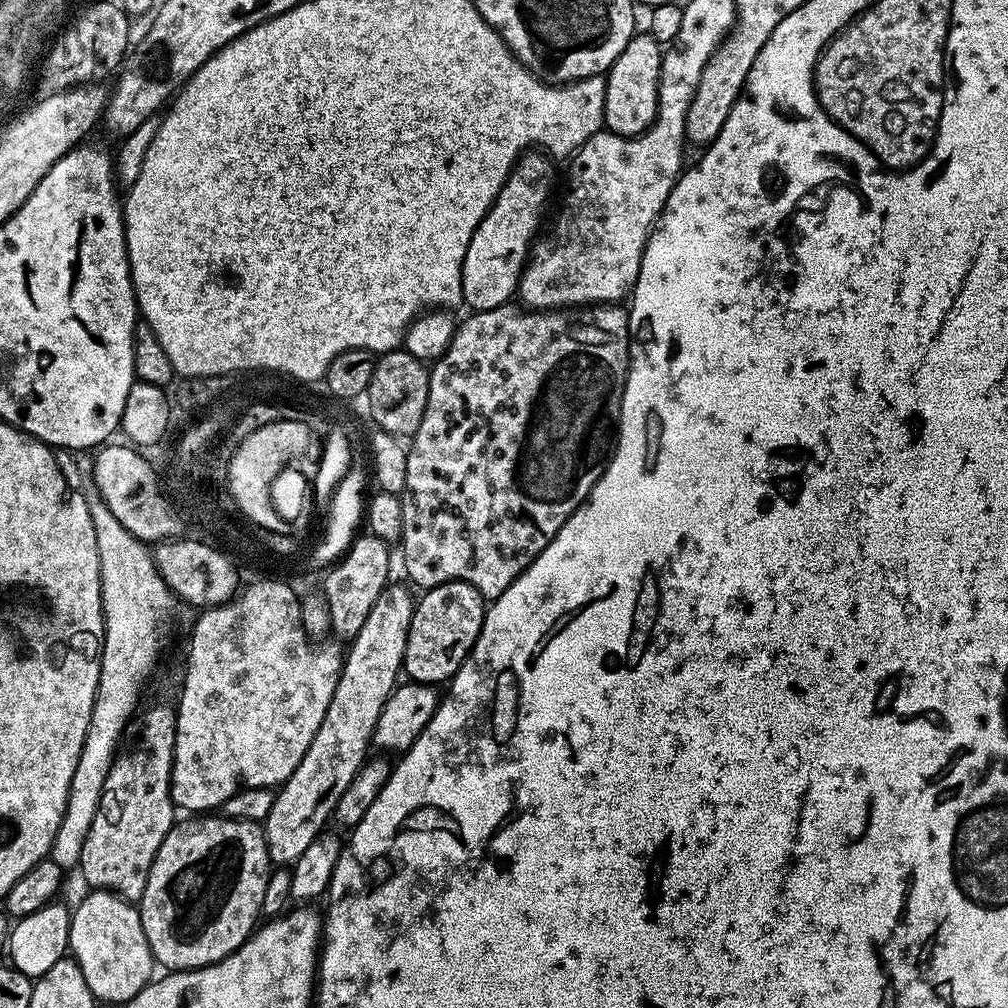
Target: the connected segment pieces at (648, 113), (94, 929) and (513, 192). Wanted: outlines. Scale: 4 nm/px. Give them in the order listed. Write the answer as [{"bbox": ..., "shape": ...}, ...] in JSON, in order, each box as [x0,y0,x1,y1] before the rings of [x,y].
[{"bbox":[604,34,662,136],"shape":[[[650,34],[633,35],[606,73],[604,128],[619,136],[641,136],[654,121],[660,102],[662,46]]]},{"bbox":[68,890,154,1005],"shape":[[[92,890],[87,894],[89,896],[82,897],[77,908],[71,909],[68,952],[82,970],[82,978],[86,978],[86,986],[90,986],[97,1001],[104,1003],[105,1000],[108,1004],[127,1005],[128,1001],[135,998],[153,979],[154,961],[150,942],[146,942],[146,930],[142,930],[139,907],[120,896],[115,896],[112,892]]]},{"bbox":[464,150,552,312],"shape":[[[529,150],[512,168],[492,208],[482,218],[464,259],[464,304],[469,309],[485,312],[509,303],[517,295],[520,275],[528,262],[532,241],[541,231],[540,215],[552,188],[552,164],[543,151]]]}]

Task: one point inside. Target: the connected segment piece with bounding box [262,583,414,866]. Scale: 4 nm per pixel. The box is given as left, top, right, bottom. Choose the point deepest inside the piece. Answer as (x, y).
(303, 803)

